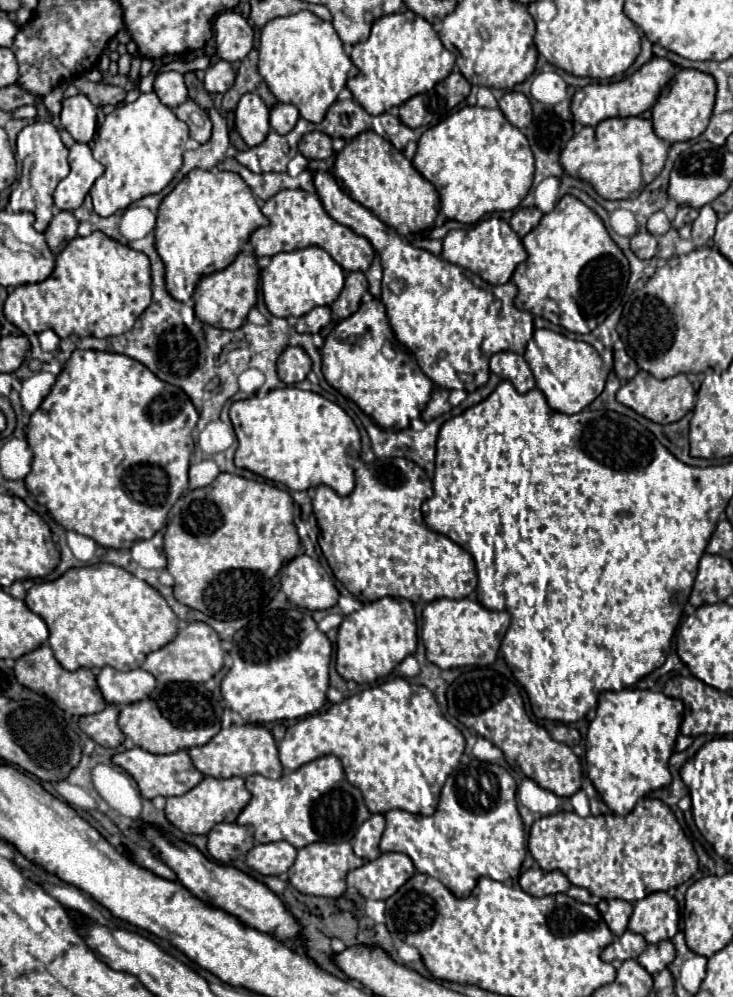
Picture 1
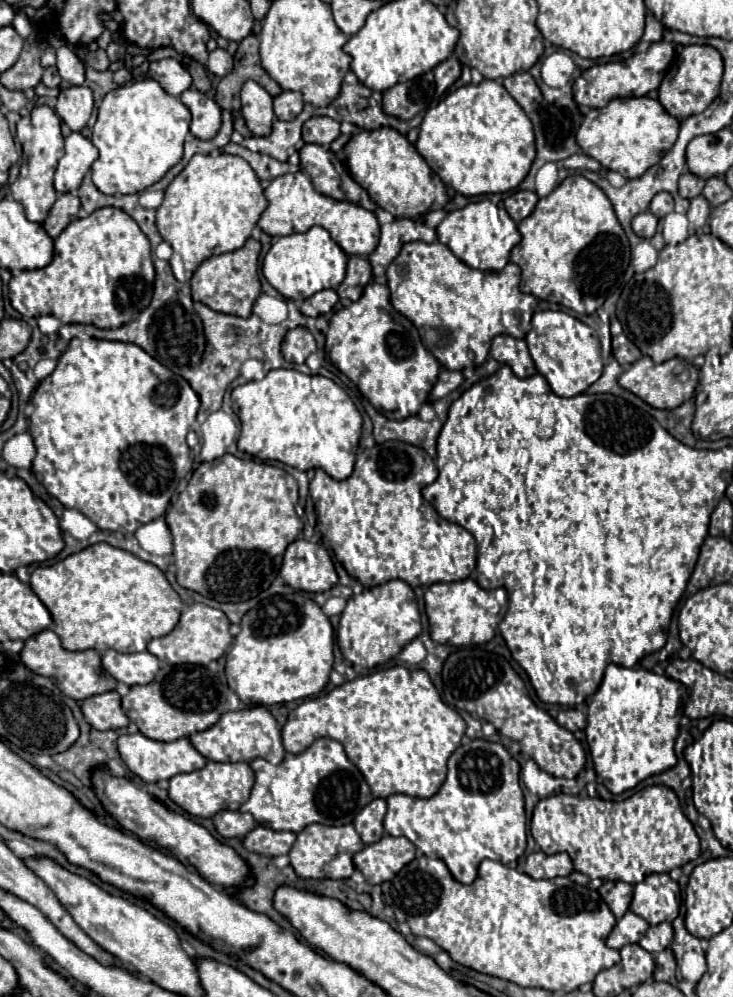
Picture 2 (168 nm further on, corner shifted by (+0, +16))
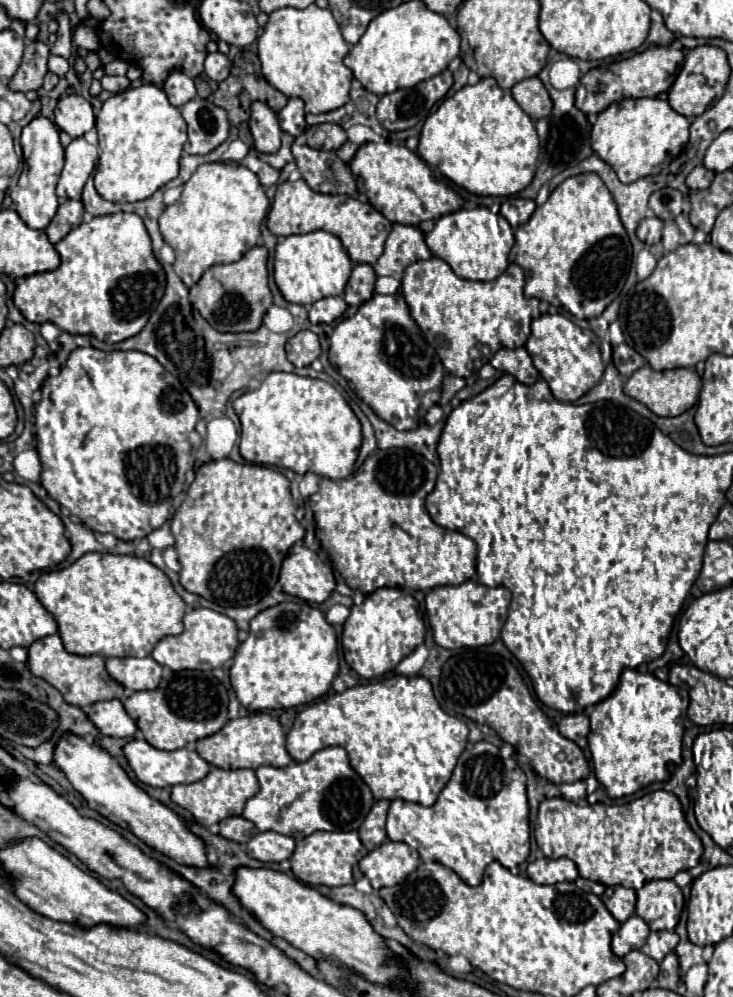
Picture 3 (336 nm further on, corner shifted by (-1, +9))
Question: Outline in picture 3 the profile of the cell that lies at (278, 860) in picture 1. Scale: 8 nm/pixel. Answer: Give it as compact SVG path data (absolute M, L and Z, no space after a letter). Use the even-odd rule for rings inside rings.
M274 831L258 833L248 841L246 853L262 863L280 863L294 853L294 839Z

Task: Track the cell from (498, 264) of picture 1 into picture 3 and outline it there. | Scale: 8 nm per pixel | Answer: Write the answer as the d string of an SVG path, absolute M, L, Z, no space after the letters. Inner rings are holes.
M486 207L468 211L460 209L440 217L434 229L426 235L426 243L430 251L446 261L458 277L472 281L494 281L508 267L508 253L514 247L514 231L500 215L494 215Z

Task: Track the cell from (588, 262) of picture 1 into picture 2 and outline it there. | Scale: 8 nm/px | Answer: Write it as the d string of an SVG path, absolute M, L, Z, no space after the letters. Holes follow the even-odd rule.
M581 174L567 176L549 196L539 198L537 208L519 222L521 242L511 250L511 262L523 270L521 290L541 300L561 304L579 314L593 314L615 290L629 266L629 240L615 216L605 192Z

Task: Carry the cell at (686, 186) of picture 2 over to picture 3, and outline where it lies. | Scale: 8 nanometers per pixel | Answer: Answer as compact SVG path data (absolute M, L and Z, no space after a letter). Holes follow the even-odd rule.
M698 165L698 167L694 167L694 171L686 177L686 185L688 185L690 191L702 191L702 189L706 189L706 187L710 185L712 179L714 179L714 171L708 171L708 169L704 169L702 165Z

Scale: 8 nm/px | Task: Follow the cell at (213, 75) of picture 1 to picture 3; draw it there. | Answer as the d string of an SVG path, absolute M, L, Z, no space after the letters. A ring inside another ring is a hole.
M220 51L216 53L210 53L206 57L206 63L204 63L204 71L210 79L214 81L224 81L228 75L230 75L230 61L226 59L226 55L222 55Z

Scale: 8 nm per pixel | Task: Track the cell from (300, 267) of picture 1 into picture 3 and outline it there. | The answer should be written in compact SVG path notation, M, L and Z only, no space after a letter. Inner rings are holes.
M312 231L306 235L290 235L278 241L274 253L274 281L282 297L290 303L310 305L326 295L342 295L352 271L348 253L340 239L326 231Z

